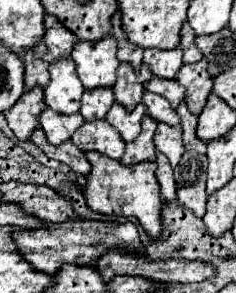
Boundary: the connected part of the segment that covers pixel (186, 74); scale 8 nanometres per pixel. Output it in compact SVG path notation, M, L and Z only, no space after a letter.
M201 59L199 63L185 63L181 67L181 71L177 73L175 81L179 85L185 87L185 103L189 107L189 111L193 115L199 115L207 103L207 97L211 93L211 85L213 85L213 79L211 75L207 73L207 63L205 59Z

